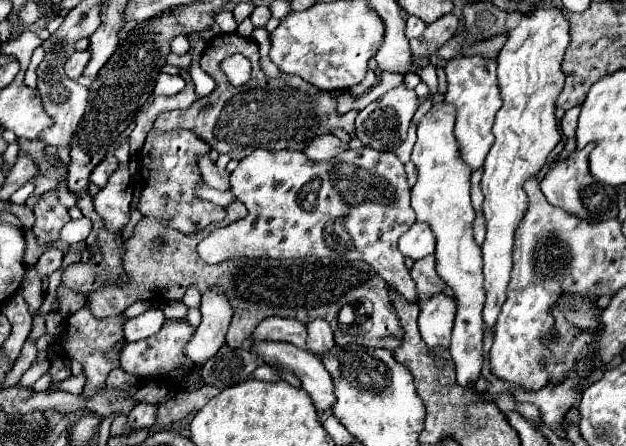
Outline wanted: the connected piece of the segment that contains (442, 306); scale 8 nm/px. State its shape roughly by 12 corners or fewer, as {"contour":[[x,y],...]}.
{"contour":[[455,299],[421,305],[419,331],[429,349],[449,345]]}

